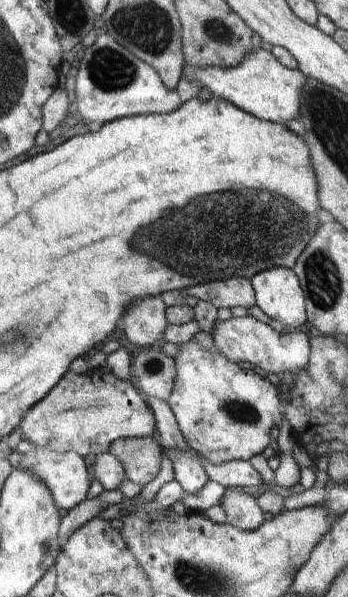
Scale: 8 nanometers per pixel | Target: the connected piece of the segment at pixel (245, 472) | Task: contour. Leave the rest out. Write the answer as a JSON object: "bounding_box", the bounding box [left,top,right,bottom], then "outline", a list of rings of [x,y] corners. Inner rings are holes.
{"bounding_box":[195,453,261,488],"outline":[[[195,453],[205,472],[211,481],[218,482],[224,487],[249,488],[249,486],[260,486],[261,475],[258,470],[249,462],[242,460],[229,461],[220,465],[214,465],[211,461]]]}

